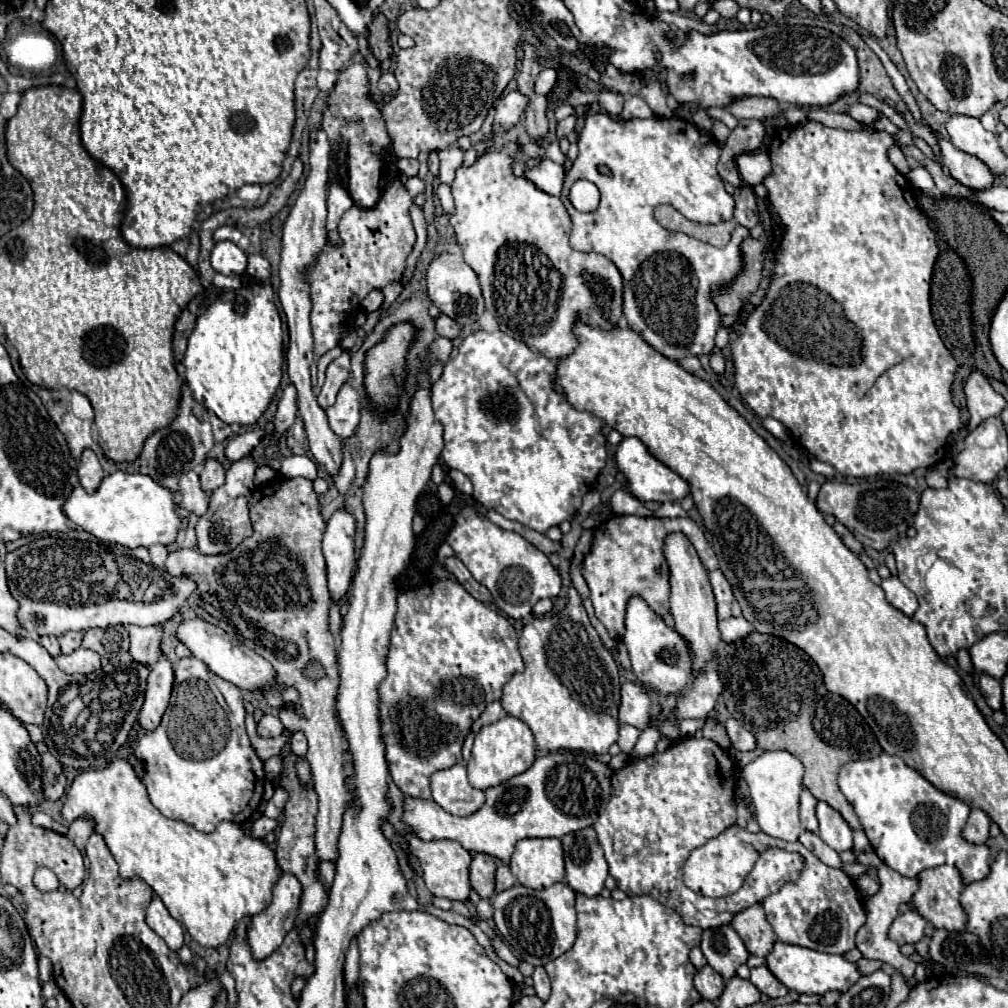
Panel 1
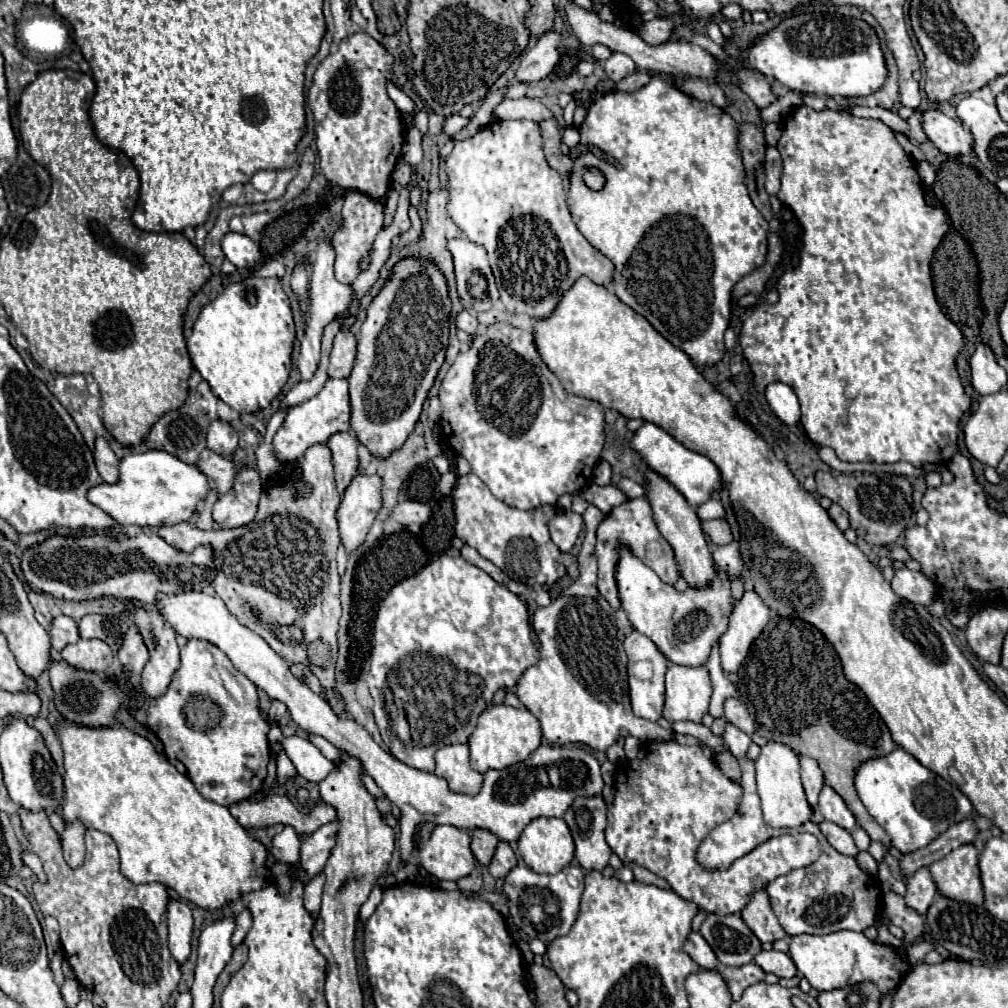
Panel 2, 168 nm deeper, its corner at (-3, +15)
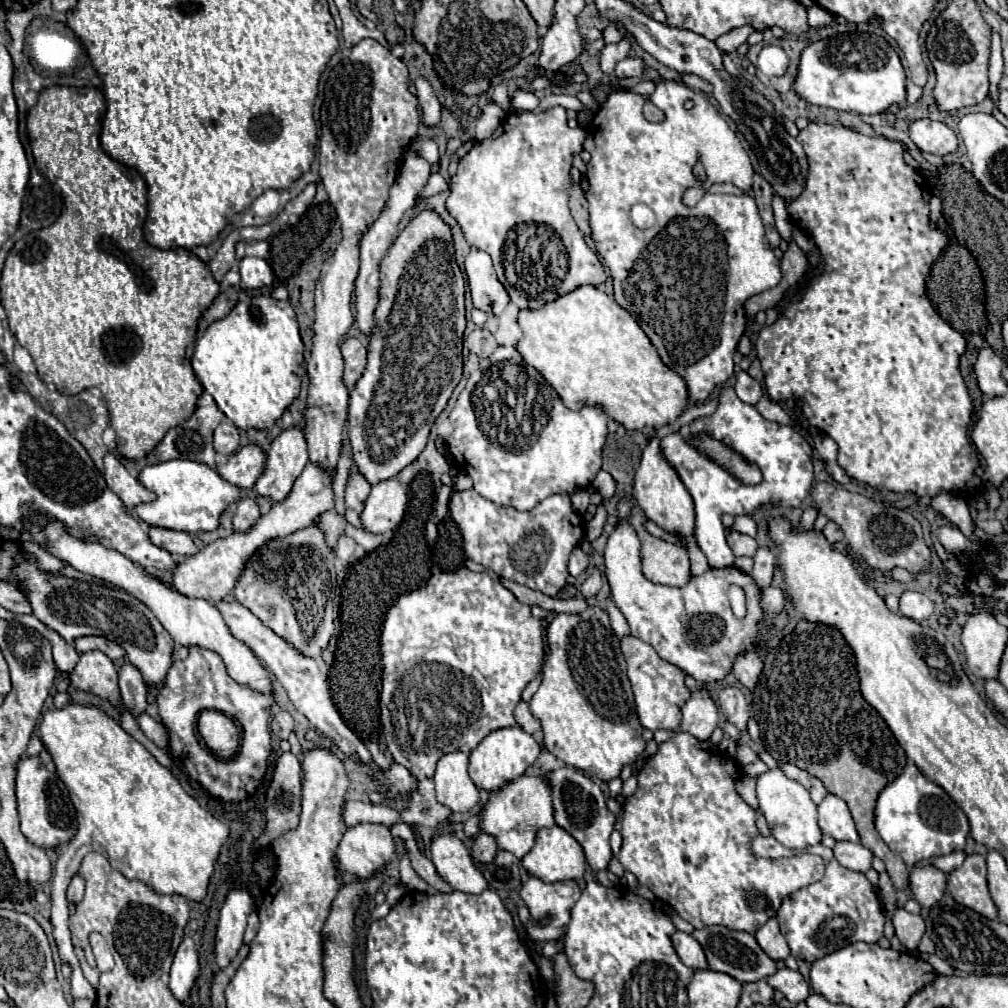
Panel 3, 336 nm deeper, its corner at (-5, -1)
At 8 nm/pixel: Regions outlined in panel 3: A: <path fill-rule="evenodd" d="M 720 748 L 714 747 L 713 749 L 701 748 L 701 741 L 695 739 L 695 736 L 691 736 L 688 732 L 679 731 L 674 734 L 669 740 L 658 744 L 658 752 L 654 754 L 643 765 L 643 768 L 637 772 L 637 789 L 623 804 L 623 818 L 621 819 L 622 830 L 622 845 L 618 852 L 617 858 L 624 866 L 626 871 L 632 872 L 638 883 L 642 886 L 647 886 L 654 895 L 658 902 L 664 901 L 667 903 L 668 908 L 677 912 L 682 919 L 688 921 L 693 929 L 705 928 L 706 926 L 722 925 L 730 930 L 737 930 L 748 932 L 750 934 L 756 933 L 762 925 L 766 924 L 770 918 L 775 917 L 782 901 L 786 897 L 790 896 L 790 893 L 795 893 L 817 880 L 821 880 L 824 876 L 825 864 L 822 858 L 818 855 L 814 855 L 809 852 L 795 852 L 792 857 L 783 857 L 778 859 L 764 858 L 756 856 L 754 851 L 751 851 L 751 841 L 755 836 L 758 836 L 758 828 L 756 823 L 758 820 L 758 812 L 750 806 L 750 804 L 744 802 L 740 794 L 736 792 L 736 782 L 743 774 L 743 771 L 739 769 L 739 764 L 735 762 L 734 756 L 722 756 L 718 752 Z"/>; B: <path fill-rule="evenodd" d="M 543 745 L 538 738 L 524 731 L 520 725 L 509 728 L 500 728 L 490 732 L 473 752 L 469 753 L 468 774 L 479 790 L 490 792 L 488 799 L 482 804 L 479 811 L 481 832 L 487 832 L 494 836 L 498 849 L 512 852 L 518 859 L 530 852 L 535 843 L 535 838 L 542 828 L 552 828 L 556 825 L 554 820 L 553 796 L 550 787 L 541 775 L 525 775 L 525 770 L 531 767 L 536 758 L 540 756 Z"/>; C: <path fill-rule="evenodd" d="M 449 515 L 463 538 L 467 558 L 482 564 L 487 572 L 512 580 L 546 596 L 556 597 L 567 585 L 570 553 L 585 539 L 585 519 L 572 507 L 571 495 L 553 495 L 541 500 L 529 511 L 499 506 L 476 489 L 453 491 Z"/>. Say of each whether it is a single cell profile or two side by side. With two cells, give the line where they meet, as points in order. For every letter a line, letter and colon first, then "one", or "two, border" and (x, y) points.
A: one
B: two, border (524, 775), (507, 783), (490, 792)
C: one

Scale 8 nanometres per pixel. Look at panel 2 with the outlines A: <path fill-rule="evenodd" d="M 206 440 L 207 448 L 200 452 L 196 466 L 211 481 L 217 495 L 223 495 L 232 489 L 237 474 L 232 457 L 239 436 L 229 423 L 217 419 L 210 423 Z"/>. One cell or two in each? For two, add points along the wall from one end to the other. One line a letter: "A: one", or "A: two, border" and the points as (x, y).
A: two, border (207, 448), (219, 453), (231, 458)

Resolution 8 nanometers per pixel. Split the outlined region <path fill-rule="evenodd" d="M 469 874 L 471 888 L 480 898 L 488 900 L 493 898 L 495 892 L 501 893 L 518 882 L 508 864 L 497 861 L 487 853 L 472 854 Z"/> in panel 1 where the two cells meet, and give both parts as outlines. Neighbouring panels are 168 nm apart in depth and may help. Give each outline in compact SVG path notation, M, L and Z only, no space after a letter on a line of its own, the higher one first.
M487 853L472 854L469 867L471 888L482 899L492 899L495 895L497 859Z
M497 861L496 869L496 882L495 882L495 892L501 893L513 885L517 885L517 877L512 873L508 864L503 864L503 862Z

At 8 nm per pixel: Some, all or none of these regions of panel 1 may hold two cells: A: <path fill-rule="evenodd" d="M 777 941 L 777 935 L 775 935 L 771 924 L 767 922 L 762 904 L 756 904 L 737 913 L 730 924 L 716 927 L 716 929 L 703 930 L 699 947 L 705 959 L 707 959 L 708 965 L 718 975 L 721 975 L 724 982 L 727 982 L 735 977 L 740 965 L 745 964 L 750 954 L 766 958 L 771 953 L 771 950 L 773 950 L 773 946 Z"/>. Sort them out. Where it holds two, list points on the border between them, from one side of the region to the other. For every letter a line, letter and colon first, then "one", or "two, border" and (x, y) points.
A: two, border (730, 923), (730, 926), (750, 953)

